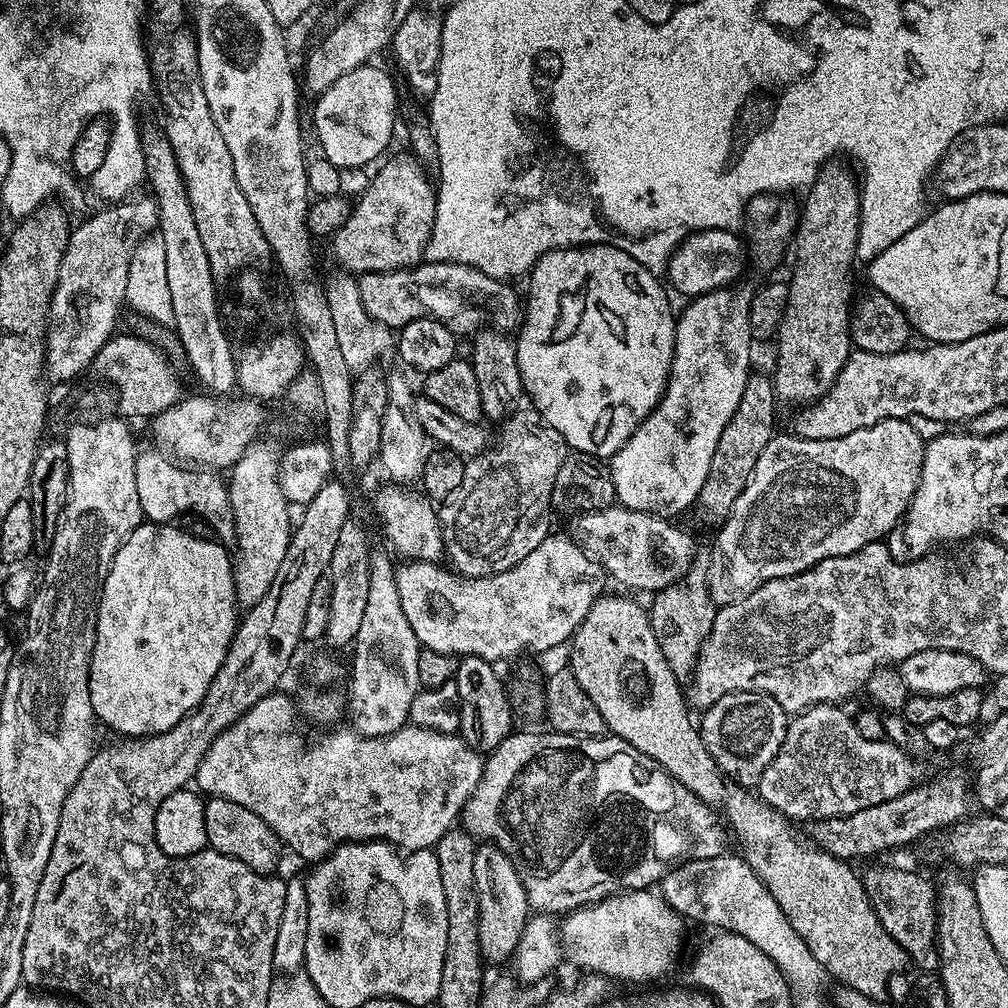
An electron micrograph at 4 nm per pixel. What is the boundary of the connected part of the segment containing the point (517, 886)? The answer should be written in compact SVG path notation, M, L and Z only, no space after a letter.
M484 842L477 847L474 858L474 882L477 884L480 915L478 918L480 954L489 965L500 964L503 960L511 961L515 957L516 947L522 938L522 930L530 915L522 878L514 862L501 848L491 842Z

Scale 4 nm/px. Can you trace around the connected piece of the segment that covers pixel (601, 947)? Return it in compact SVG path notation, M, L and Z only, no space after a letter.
M647 888L617 892L605 900L595 901L585 907L577 908L563 917L561 925L562 948L568 956L584 968L585 973L607 976L609 981L630 980L642 984L646 980L656 980L670 971L680 956L680 943L684 940L685 917L680 916L664 901L659 891Z

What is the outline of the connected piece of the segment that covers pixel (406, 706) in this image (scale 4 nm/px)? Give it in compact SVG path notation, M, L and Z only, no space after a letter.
M378 548L370 555L369 593L358 634L352 643L354 656L350 694L346 696L351 727L366 737L389 736L405 727L409 723L410 706L421 688L418 678L420 643L402 611L395 578L395 561L393 563L393 557L385 552Z

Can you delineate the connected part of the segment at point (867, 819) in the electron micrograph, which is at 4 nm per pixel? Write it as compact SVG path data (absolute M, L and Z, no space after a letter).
M952 772L941 780L924 783L913 786L909 792L898 794L898 798L878 802L878 806L866 806L866 810L858 810L858 814L811 821L811 843L834 858L857 862L863 856L876 856L879 852L904 848L927 832L943 830L969 815L968 807L972 800L974 804L974 792L968 789L968 780L962 773Z

